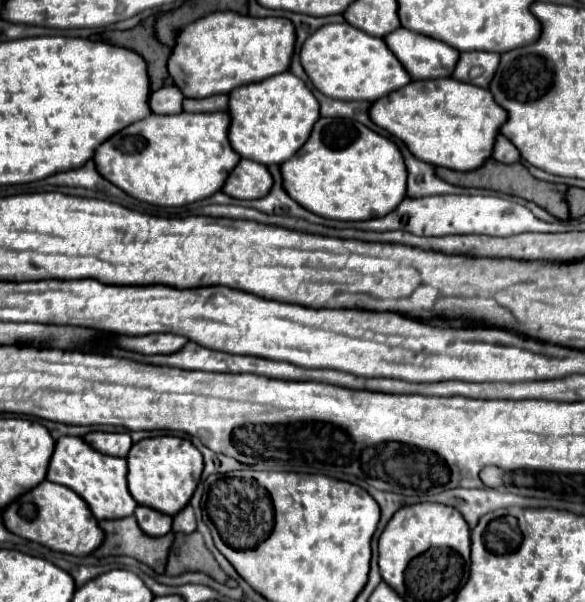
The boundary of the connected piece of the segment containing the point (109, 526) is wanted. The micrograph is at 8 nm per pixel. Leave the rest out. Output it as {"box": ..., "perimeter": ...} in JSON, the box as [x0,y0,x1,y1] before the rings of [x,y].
{"box":[95,516,173,574],"perimeter":[[[133,516],[121,520],[103,520],[99,526],[105,532],[105,542],[95,552],[97,556],[131,556],[157,574],[165,572],[169,548],[173,544],[173,532],[153,538],[139,530]]]}

